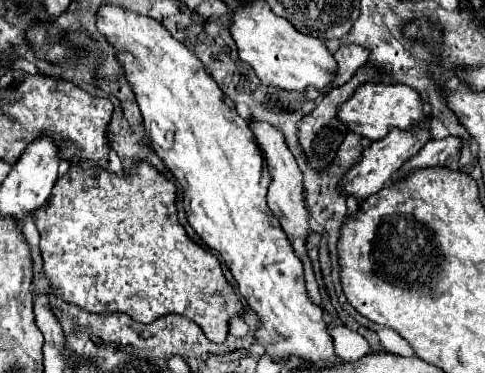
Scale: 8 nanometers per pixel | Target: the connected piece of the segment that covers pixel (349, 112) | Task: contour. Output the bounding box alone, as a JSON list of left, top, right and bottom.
[339,83,427,141]

